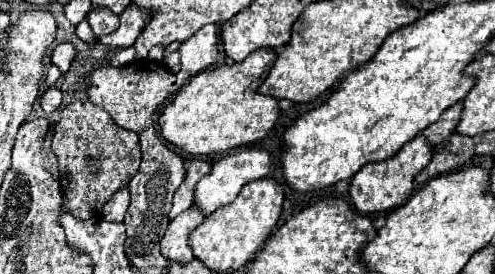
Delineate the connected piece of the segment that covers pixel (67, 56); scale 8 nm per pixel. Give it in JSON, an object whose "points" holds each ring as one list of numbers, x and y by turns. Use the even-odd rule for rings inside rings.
{"points":[[59,44,55,50,53,50,53,56,51,56,51,60,53,60,53,64,55,66,59,66,59,70,61,70,61,74,65,74,67,70,69,70,69,62,75,58,75,48,71,46,71,44]]}

